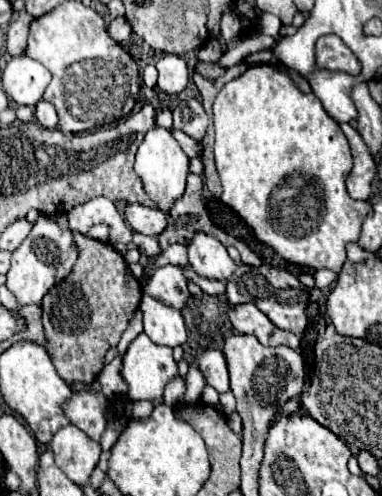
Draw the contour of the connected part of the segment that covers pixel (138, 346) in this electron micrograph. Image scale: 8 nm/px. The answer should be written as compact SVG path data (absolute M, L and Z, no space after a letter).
M140 333L130 347L126 349L126 353L122 355L122 379L128 385L126 397L130 401L138 401L138 399L148 399L148 401L156 401L162 397L166 383L170 383L172 379L176 379L178 375L178 367L172 359L172 349L170 347L160 347L156 343L150 341L150 337L146 333Z

